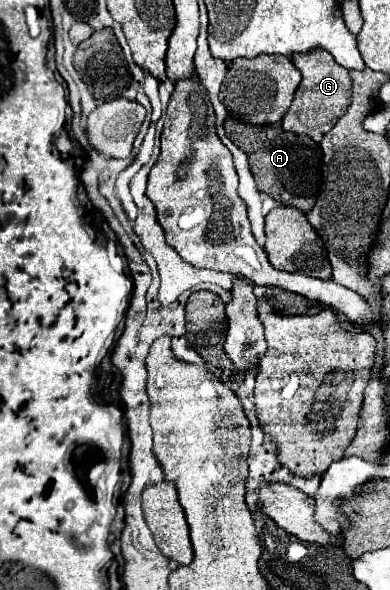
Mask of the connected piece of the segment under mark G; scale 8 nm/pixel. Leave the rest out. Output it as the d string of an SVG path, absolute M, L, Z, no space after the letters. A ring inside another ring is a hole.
M314 49L312 53L300 53L300 55L296 53L292 61L296 69L302 73L302 81L294 93L294 101L290 109L284 115L284 127L286 131L308 135L316 143L320 143L322 137L348 111L350 95L352 95L350 71L344 69L342 65L336 65L336 61L332 61L332 55L324 53L324 49Z

